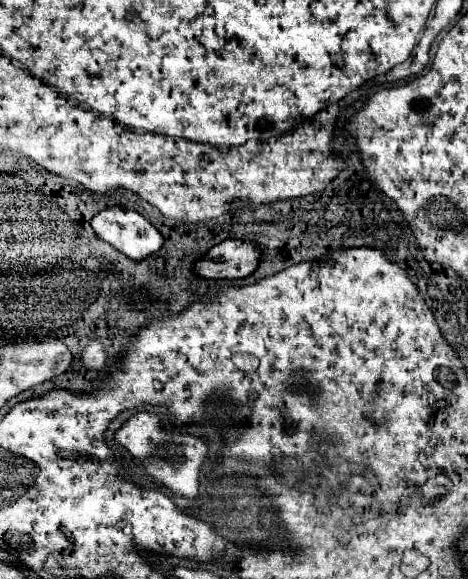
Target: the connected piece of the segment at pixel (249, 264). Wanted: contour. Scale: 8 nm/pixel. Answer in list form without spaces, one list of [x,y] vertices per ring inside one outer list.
[[[227,239],[215,245],[209,253],[205,253],[195,265],[193,271],[203,279],[243,279],[253,273],[257,267],[257,245],[249,245],[245,241]]]

